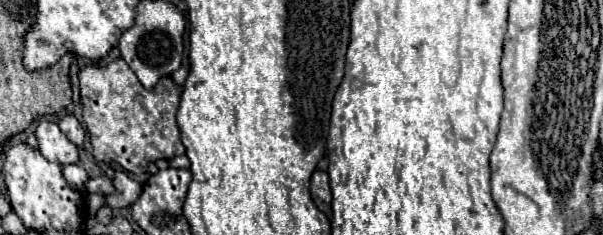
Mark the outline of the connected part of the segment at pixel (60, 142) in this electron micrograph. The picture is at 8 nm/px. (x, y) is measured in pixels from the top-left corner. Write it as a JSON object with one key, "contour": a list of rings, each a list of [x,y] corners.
{"contour":[[[41,122],[35,130],[35,136],[39,150],[47,160],[57,162],[61,166],[79,162],[77,146],[61,132],[61,128],[55,122]]]}

